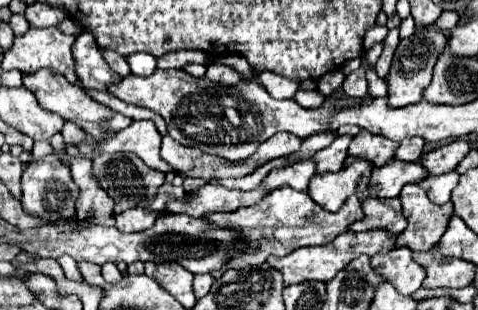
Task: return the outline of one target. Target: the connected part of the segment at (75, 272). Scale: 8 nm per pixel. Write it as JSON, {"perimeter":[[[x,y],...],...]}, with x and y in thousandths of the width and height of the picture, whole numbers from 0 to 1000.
{"perimeter":[[[128,823],[119,842],[123,842],[123,855],[132,861],[140,900],[165,900],[165,868],[161,868],[161,848],[157,848],[153,829],[144,829],[144,823]]]}

